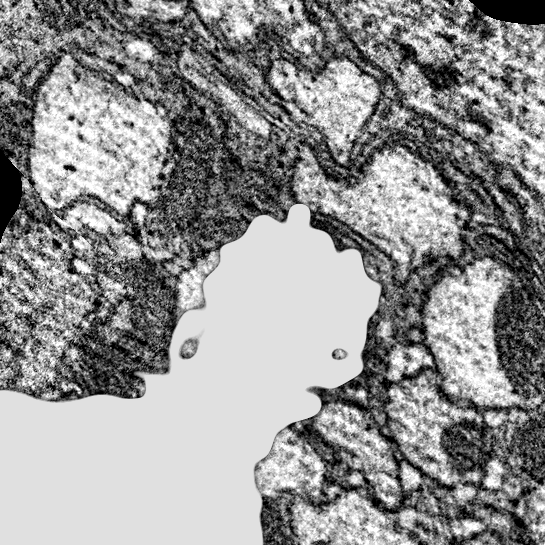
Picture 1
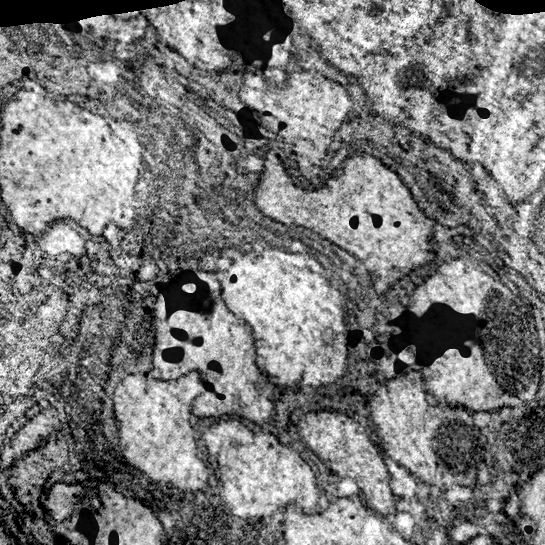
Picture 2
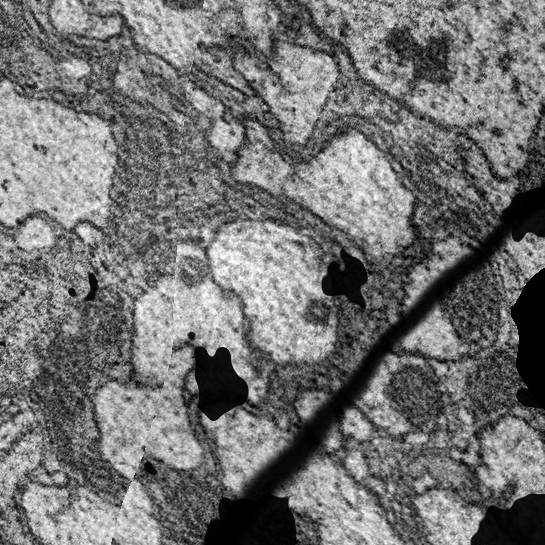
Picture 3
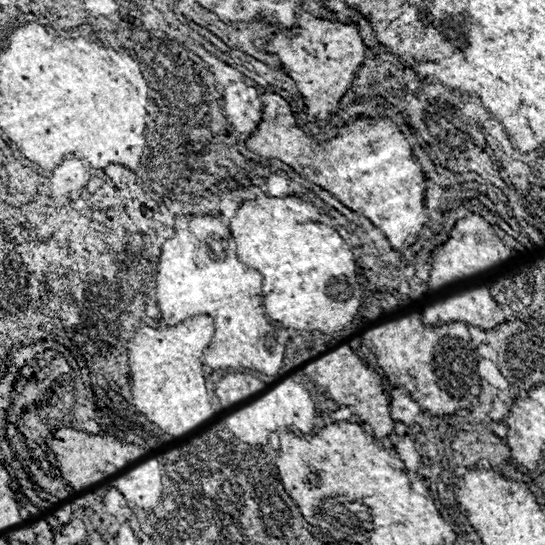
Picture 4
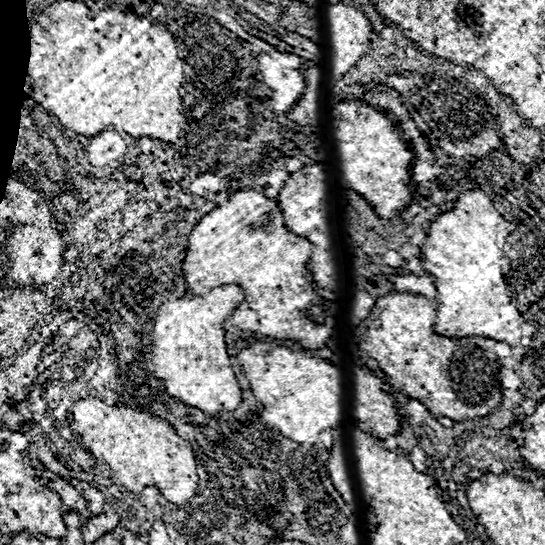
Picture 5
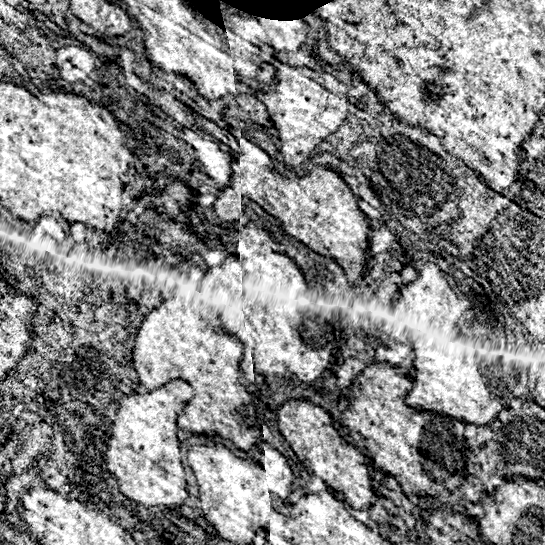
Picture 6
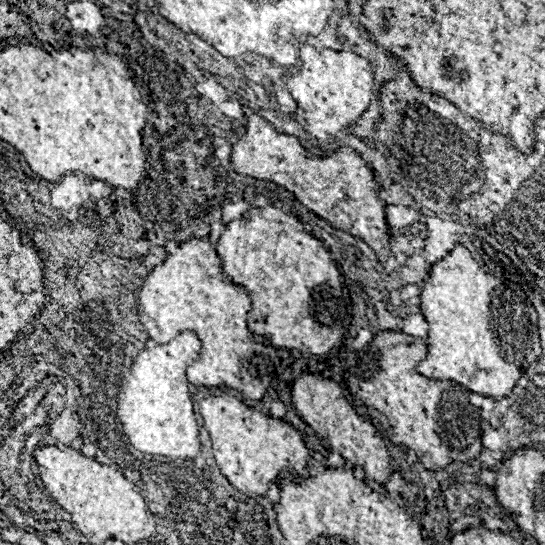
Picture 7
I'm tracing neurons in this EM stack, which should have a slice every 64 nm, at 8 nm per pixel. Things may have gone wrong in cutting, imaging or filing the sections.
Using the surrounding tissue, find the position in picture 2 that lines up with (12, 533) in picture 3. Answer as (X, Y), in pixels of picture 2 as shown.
(35, 532)

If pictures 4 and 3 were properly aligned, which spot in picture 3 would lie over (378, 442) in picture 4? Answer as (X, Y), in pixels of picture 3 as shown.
(325, 455)

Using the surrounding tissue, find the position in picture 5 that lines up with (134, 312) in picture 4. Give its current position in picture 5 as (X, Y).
(161, 283)

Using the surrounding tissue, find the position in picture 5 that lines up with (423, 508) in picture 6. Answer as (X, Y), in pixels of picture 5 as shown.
(457, 434)

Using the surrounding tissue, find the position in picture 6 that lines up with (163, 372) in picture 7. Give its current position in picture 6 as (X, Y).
(153, 420)

